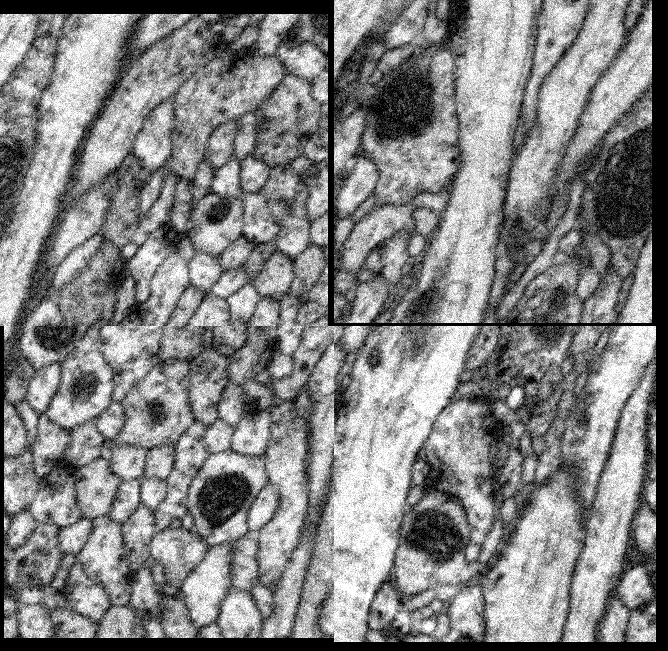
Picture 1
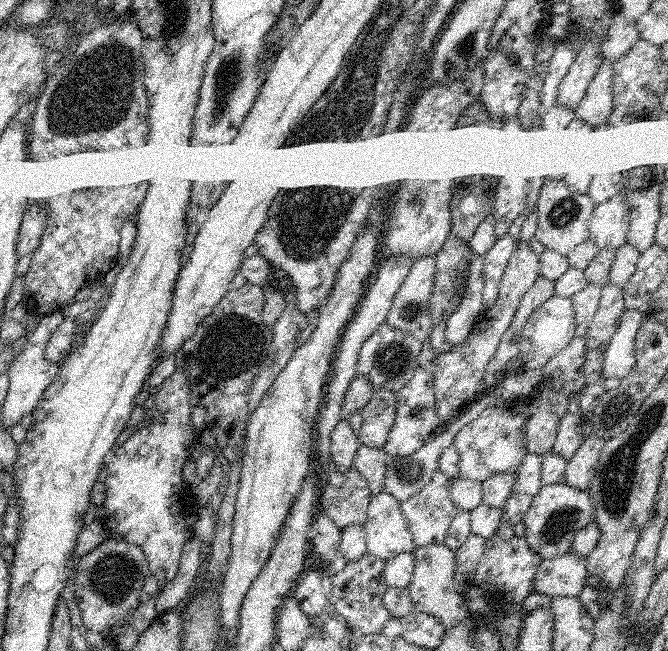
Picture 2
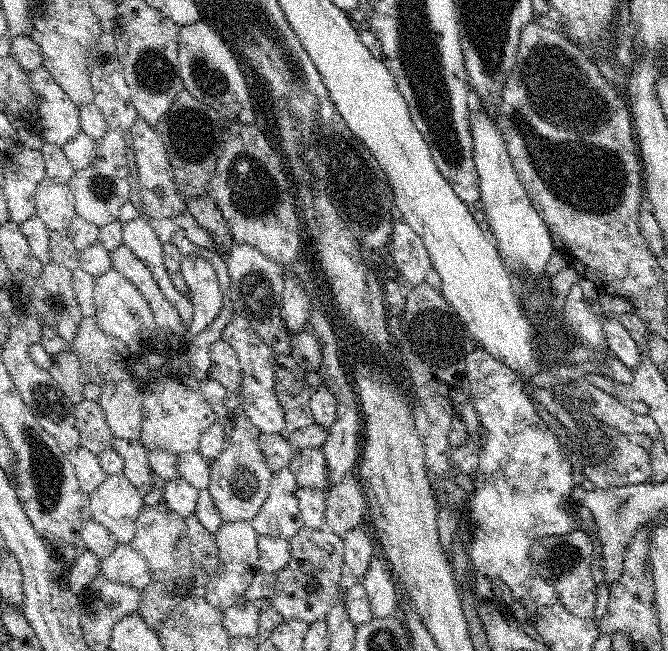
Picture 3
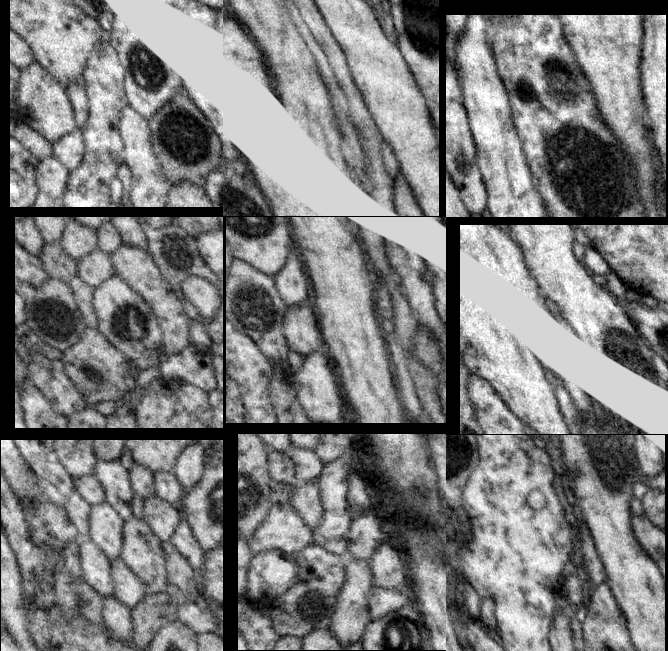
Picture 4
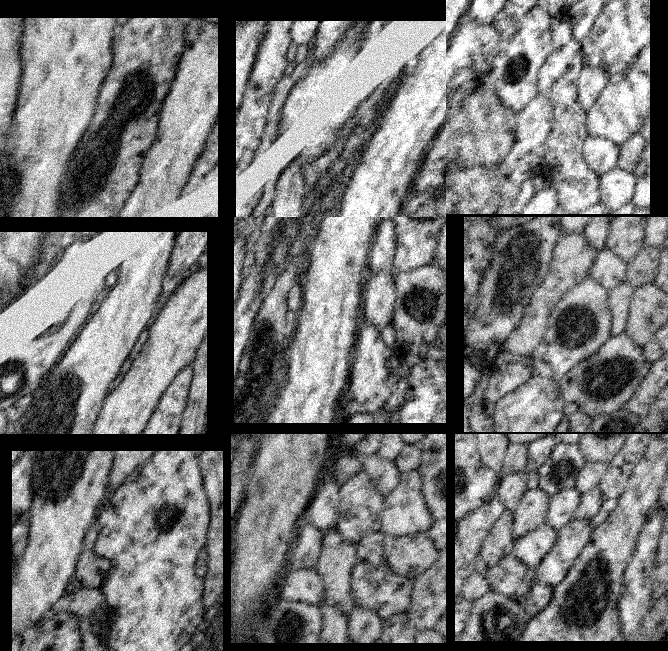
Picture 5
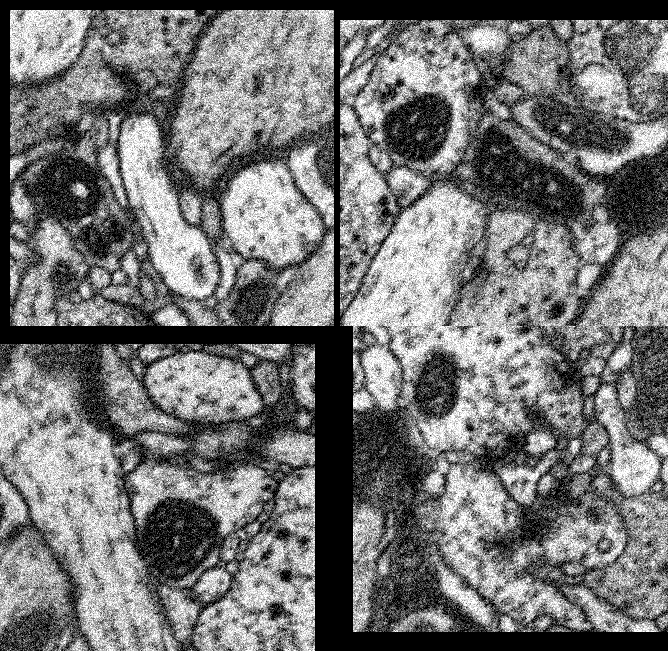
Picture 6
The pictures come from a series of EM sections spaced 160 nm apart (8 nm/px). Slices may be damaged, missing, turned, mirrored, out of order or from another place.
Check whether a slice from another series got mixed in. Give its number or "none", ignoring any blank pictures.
6

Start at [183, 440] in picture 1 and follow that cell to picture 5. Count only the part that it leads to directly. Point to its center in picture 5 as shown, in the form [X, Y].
[559, 473]

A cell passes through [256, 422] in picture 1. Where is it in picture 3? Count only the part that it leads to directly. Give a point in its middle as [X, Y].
[85, 466]

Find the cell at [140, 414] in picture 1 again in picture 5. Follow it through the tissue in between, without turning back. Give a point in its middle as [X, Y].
[531, 415]

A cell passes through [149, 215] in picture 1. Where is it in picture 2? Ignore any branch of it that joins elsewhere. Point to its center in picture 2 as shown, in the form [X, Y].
[512, 194]

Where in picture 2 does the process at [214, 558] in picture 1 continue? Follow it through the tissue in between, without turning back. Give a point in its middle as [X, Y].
[537, 636]

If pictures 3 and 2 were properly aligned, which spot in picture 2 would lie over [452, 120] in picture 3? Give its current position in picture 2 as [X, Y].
[214, 106]

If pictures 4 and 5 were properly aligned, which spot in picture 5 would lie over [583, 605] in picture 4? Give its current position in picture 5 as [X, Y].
[85, 608]

